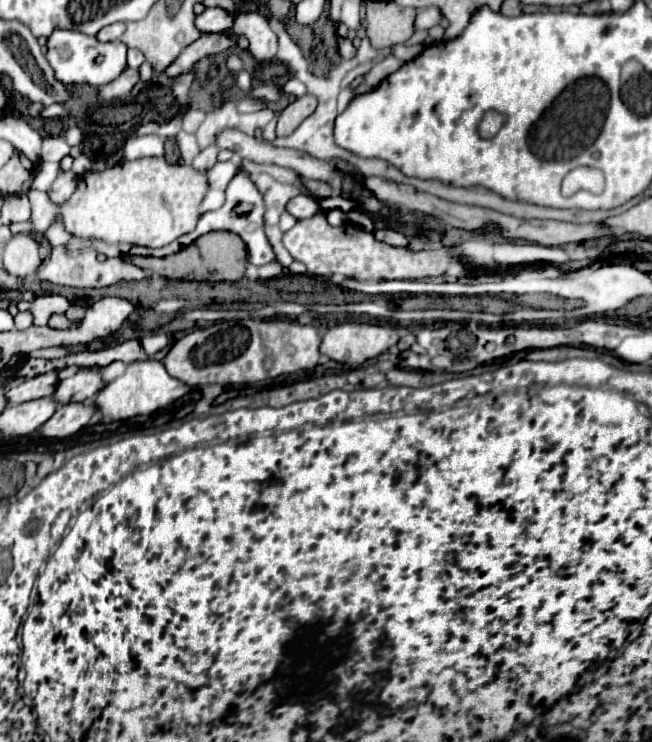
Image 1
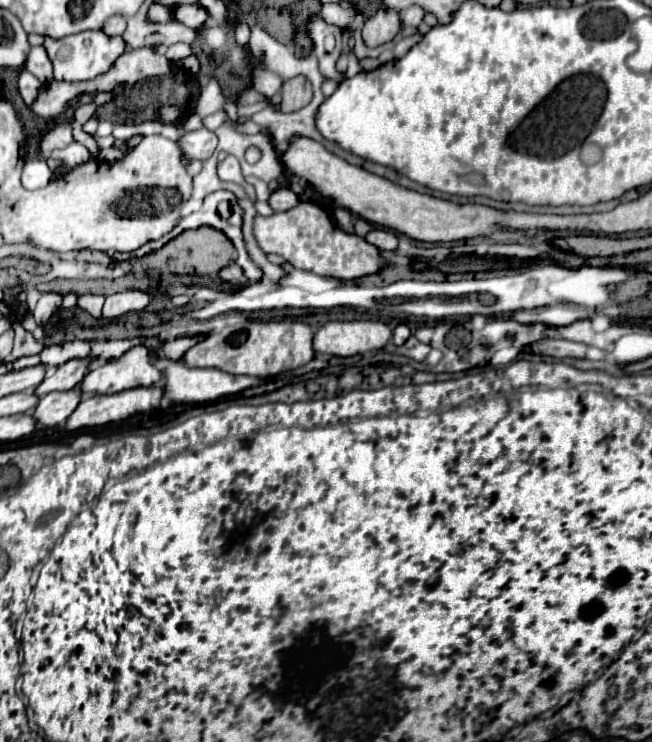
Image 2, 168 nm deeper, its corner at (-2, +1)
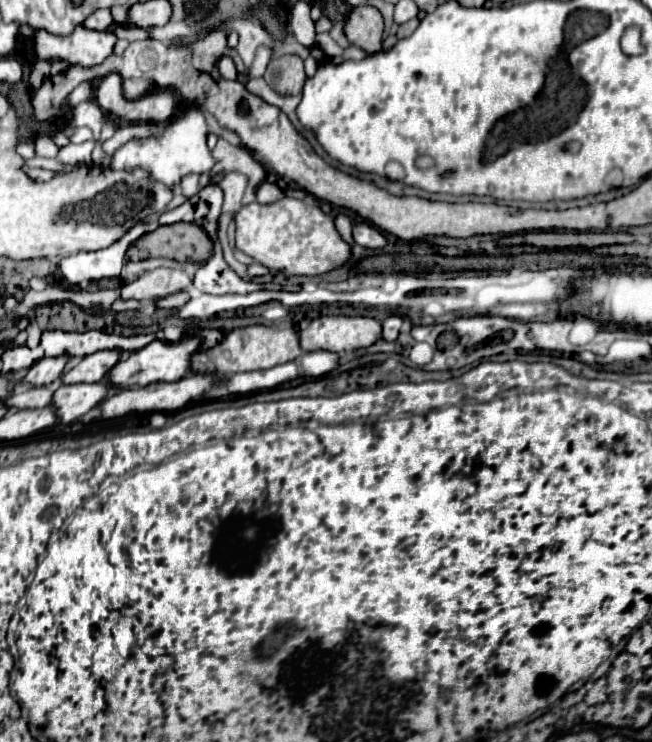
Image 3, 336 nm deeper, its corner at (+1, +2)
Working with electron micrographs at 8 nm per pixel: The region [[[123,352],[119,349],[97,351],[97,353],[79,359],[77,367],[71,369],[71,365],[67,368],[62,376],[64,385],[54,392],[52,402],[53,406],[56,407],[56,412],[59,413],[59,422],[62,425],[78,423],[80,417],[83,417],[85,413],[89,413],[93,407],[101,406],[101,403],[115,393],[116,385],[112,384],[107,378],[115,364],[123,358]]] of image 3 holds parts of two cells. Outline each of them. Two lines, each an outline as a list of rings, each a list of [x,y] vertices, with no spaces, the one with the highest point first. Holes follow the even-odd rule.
[[[112,349],[86,355],[77,361],[79,362],[77,367],[71,369],[71,365],[71,367],[67,368],[62,376],[64,384],[90,384],[106,380],[115,364],[123,358],[123,352],[119,351],[119,349]]]
[[[108,379],[99,383],[64,384],[54,392],[53,406],[62,425],[76,424],[80,417],[115,393],[116,385]]]

